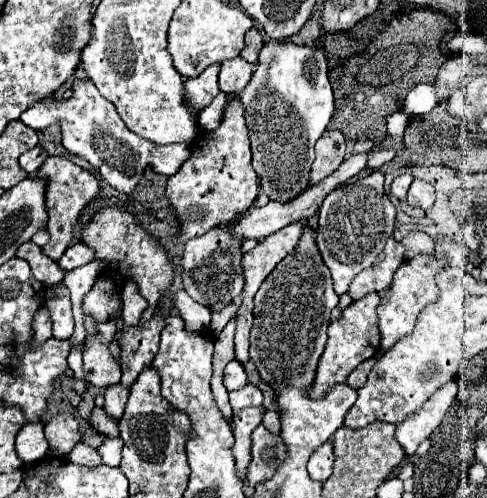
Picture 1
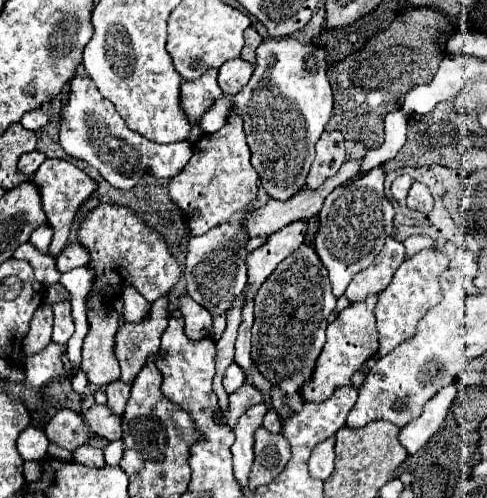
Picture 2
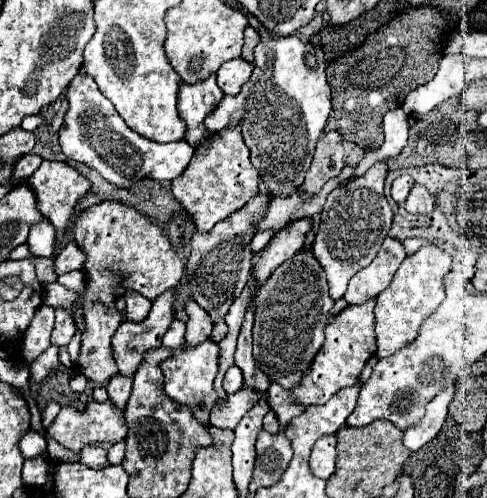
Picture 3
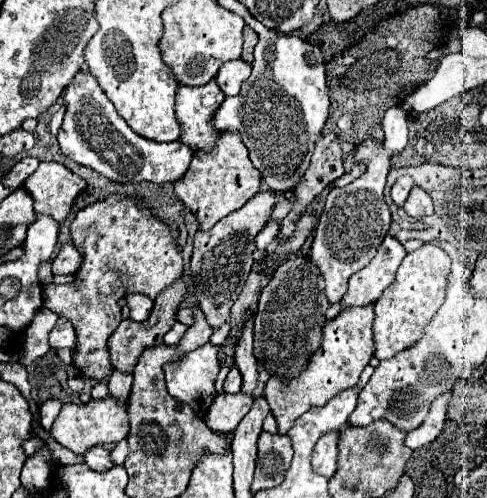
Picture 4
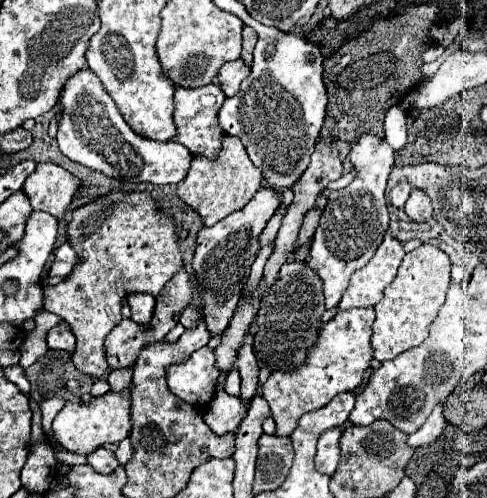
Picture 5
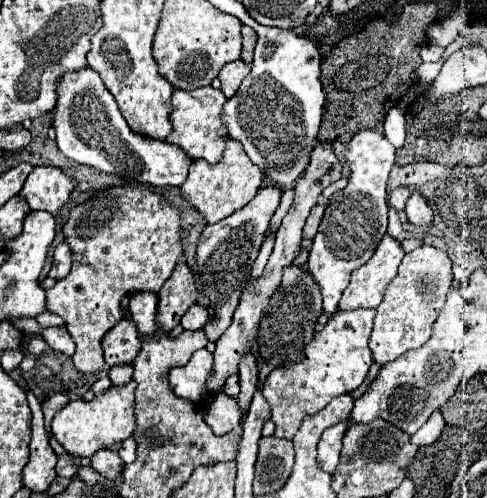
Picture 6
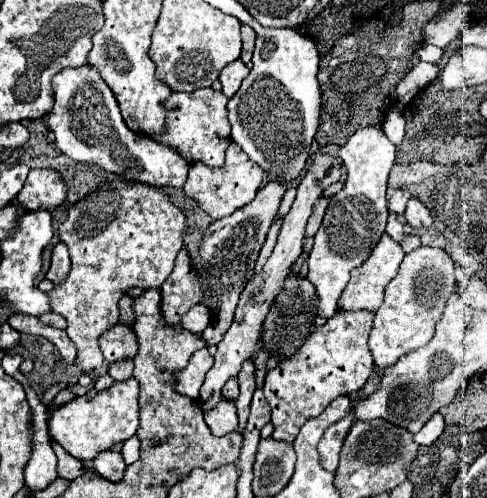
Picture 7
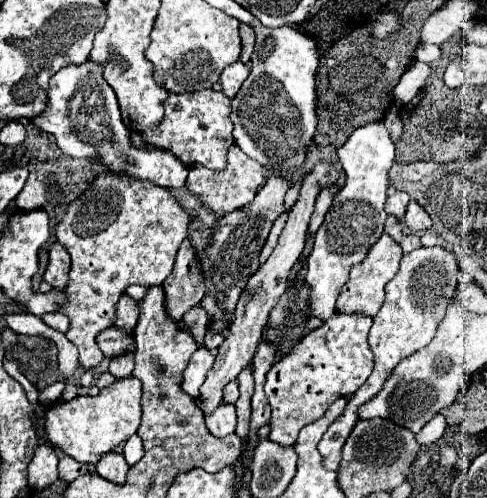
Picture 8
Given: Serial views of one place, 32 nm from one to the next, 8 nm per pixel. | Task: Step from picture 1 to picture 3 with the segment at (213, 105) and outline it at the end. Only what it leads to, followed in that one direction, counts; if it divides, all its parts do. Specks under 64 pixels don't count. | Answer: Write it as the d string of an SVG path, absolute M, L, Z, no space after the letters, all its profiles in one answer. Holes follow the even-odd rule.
M248 14L250 26L262 36L254 50L254 72L236 96L224 96L204 118L210 132L232 126L232 116L240 116L242 134L250 148L252 166L260 172L270 196L286 198L304 184L312 162L312 148L318 142L332 110L332 92L326 80L326 60L322 48L300 42L296 36L278 38L262 30L260 22ZM272 58L272 70L270 70Z

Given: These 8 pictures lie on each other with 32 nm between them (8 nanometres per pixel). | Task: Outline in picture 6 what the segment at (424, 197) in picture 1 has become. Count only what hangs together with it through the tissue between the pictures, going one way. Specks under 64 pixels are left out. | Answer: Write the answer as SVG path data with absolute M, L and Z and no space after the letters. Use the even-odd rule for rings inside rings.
M412 192L408 204L406 204L406 216L412 224L418 226L426 226L432 222L432 206L428 204L428 200L424 200L424 196L420 192Z

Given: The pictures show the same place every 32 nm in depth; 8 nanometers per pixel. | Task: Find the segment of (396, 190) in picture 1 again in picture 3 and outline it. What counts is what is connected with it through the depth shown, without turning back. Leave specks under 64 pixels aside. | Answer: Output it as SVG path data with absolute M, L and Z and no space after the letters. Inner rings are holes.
M408 174L398 176L398 178L394 180L394 184L392 184L392 198L394 198L398 204L402 204L402 202L406 200L406 196L408 196L408 192L410 192L412 186L414 186L412 176L408 176Z

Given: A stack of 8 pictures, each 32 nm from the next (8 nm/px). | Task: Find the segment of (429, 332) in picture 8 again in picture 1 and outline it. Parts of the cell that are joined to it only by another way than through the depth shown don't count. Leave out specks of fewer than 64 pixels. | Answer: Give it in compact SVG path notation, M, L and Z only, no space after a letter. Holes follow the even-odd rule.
M416 256L412 260L406 260L394 274L394 282L388 288L380 308L378 308L378 328L380 328L380 348L388 350L396 340L400 340L404 334L410 334L416 322L418 312L428 306L430 302L434 302L438 298L436 292L436 282L434 276L438 270L442 270L446 266L446 258L444 256ZM332 440L324 442L312 456L308 462L308 474L312 480L324 482L330 478L332 474L332 464L334 464L334 454L332 454Z

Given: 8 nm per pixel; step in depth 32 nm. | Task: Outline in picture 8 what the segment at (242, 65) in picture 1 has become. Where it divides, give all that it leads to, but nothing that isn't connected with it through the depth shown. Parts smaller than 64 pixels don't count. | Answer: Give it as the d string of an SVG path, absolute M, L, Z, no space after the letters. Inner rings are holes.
M238 60L234 64L230 64L228 68L222 70L222 76L220 76L220 84L222 84L222 92L228 96L228 98L234 98L238 88L242 86L242 82L248 78L248 68Z

